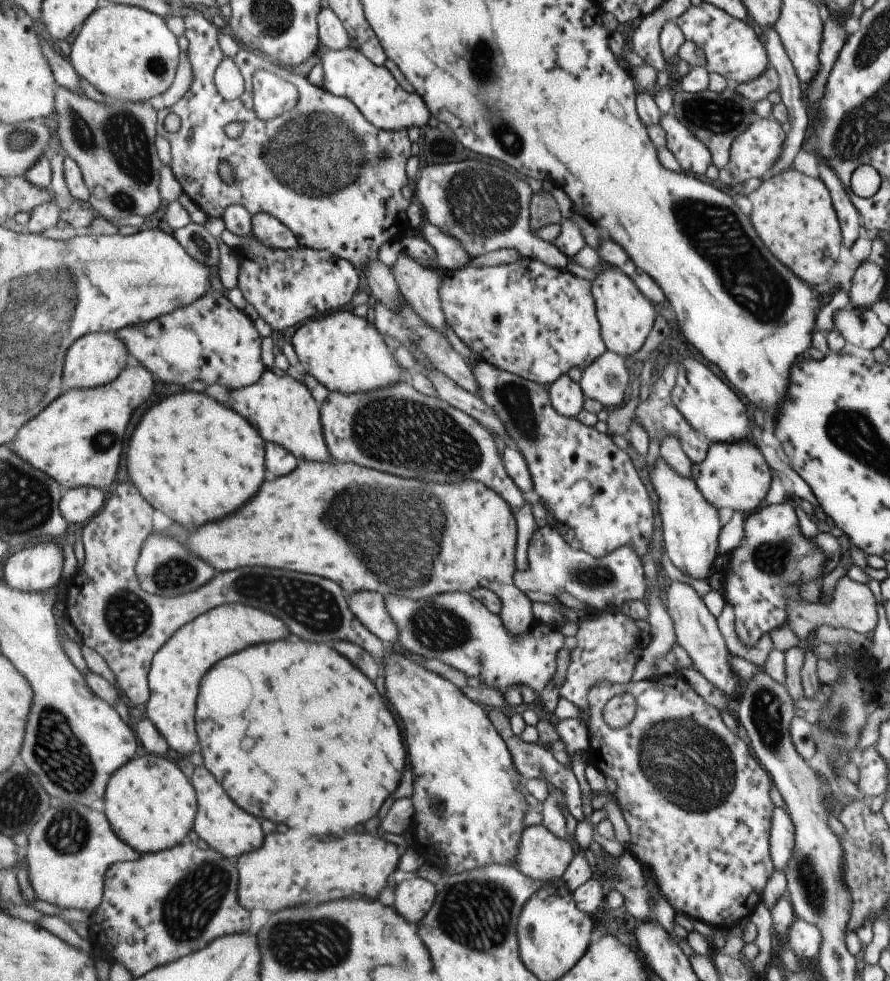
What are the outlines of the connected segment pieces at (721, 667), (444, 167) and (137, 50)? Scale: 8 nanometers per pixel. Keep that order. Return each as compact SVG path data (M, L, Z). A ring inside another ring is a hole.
M673 581L667 588L666 604L668 613L676 628L676 637L680 646L687 652L693 666L702 672L715 686L727 693L737 702L740 683L729 668L729 650L723 640L723 634L717 626L716 616L707 608L697 590L687 582Z
M485 160L427 165L421 170L414 189L414 200L425 211L424 221L437 226L441 232L455 238L470 258L474 259L501 249L515 249L523 257L529 257L565 271L567 264L570 263L570 257L561 252L557 245L540 239L532 233L530 224L533 196L531 186L523 182L523 178L517 178L517 172L513 172L513 168L505 168L505 164L491 166Z
M103 2L80 28L74 42L70 45L68 58L80 76L108 99L119 99L125 102L145 102L153 96L159 96L171 88L179 68L178 36L166 23L165 18L149 9L129 6L121 3Z

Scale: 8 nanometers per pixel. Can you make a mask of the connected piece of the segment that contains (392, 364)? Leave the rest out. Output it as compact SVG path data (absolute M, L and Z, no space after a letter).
M339 310L302 324L294 332L291 344L298 354L299 363L303 367L304 373L317 378L329 391L341 391L349 394L366 393L378 388L387 388L389 385L399 382L401 370L407 371L399 365L392 353L393 350L387 348L381 335L375 323L367 322L365 317L357 316L355 312Z

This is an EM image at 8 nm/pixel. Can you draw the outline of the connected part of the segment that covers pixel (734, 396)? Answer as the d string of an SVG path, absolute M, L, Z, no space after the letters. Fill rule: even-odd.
M693 357L681 359L672 399L689 424L692 424L693 428L707 436L713 443L728 443L741 440L741 438L745 439L745 428L747 428L749 416L747 416L745 404L741 402L741 396L733 390L733 386L723 382L701 360Z

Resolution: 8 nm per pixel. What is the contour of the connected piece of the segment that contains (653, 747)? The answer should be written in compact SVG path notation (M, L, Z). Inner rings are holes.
M674 672L670 675L655 676L644 681L629 681L628 683L599 683L589 695L590 698L590 723L589 729L589 762L593 763L601 772L612 777L617 782L617 792L615 798L622 808L627 824L630 826L631 840L626 846L630 853L639 859L643 867L651 869L655 873L658 887L665 895L669 904L687 915L693 916L697 920L702 920L709 926L729 930L739 926L741 918L747 918L755 904L759 902L761 890L767 882L767 876L774 870L769 860L767 848L767 828L771 830L771 816L774 804L769 798L769 786L771 781L765 774L766 769L757 764L757 760L751 760L751 754L743 742L742 734L729 730L727 724L723 722L721 711L710 705L708 701L696 691L688 678L681 672ZM617 694L631 694L637 702L635 718L624 728L611 728L603 720L603 710L605 704L617 696Z

